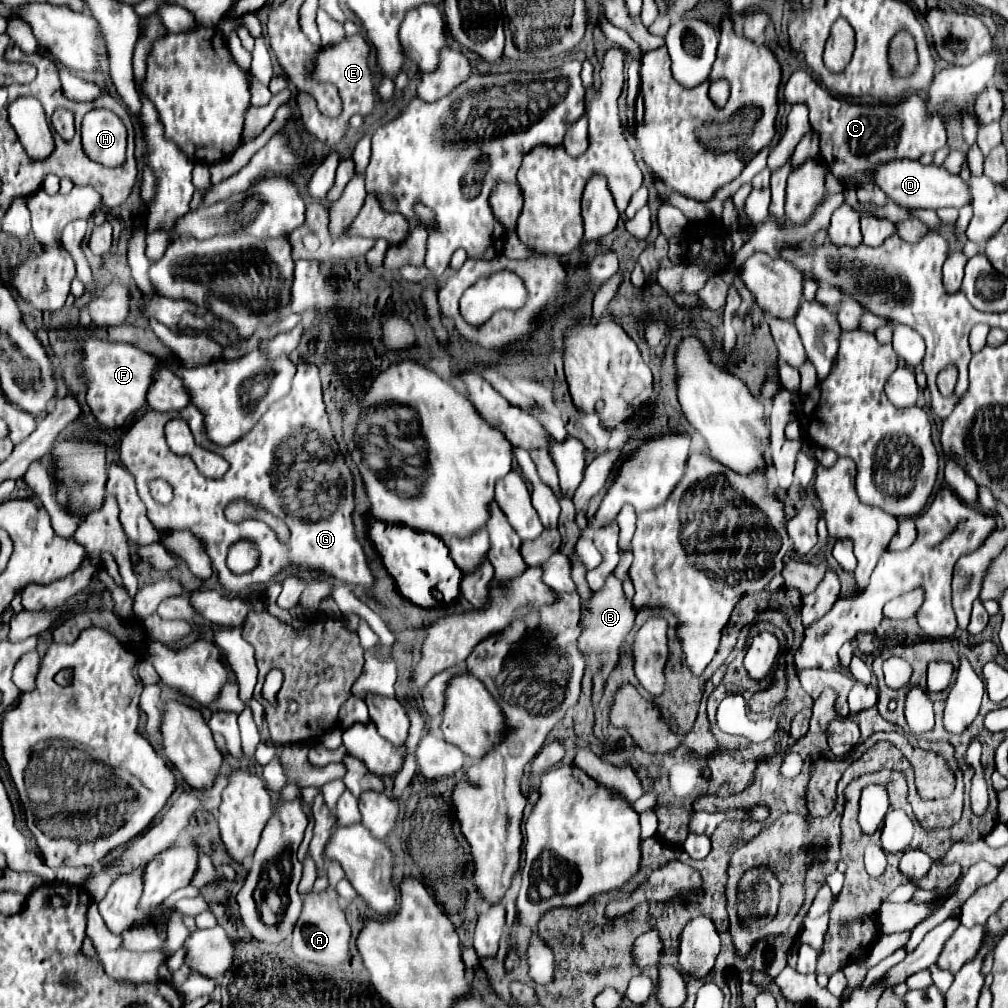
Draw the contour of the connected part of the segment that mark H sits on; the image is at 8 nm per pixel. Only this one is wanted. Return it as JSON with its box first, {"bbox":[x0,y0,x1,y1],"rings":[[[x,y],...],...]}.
{"bbox":[82,109,127,167],"rings":[[[92,109],[82,119],[82,147],[104,167],[124,165],[127,132],[122,119],[108,109]]]}

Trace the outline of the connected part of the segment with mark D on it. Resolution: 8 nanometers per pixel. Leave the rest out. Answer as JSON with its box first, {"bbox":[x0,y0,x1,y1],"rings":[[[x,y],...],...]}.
{"bbox":[872,159,970,209],"rings":[[[890,159],[876,165],[876,169],[872,169],[872,183],[880,187],[888,195],[888,199],[892,199],[898,207],[908,209],[960,209],[964,203],[970,201],[970,187],[958,175],[948,173],[944,167],[922,165],[920,161],[912,159]]]}

